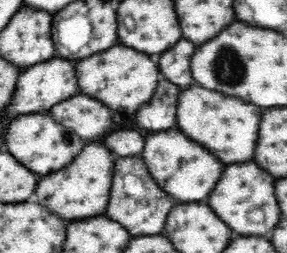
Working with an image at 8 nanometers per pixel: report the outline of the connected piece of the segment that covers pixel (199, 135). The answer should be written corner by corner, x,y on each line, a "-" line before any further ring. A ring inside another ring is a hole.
200,85
183,88
176,103
176,126
186,137
204,145
224,163
244,163
254,155
262,109
238,97
226,97

